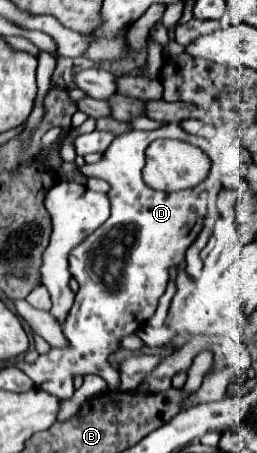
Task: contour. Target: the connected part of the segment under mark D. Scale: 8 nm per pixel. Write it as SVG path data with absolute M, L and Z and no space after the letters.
M165 125L155 131L129 131L119 135L107 147L99 163L77 167L83 177L97 177L109 183L107 197L111 201L111 217L69 253L69 273L79 283L75 303L63 327L71 345L59 351L51 349L47 355L39 355L31 365L25 361L17 363L17 367L33 379L35 387L59 399L71 399L75 375L95 373L103 377L109 387L117 387L117 369L111 367L107 357L121 349L123 337L137 333L153 317L157 301L167 289L169 269L185 259L185 251L203 231L207 217L205 183L185 191L163 193L147 187L141 177L145 149L159 137L183 139L203 151L211 151L207 139L187 135L177 125Z

